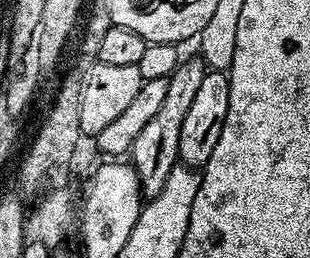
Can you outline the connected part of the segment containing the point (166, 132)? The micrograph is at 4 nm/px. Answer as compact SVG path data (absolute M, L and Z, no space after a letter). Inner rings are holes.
M193 57L185 58L176 66L172 74L167 77L166 98L158 113L150 117L142 128L142 133L134 137L134 145L130 152L130 166L136 170L136 176L140 182L140 194L145 200L154 198L162 185L166 185L166 177L170 177L170 169L178 163L178 132L182 129L182 120L186 118L186 112L194 101L194 96L202 85L202 77L206 70L203 59Z

